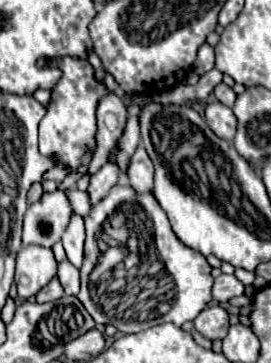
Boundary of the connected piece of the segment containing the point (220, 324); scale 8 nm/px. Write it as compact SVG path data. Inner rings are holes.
M211 304L193 320L193 326L209 340L223 340L229 330L229 314L219 304Z

